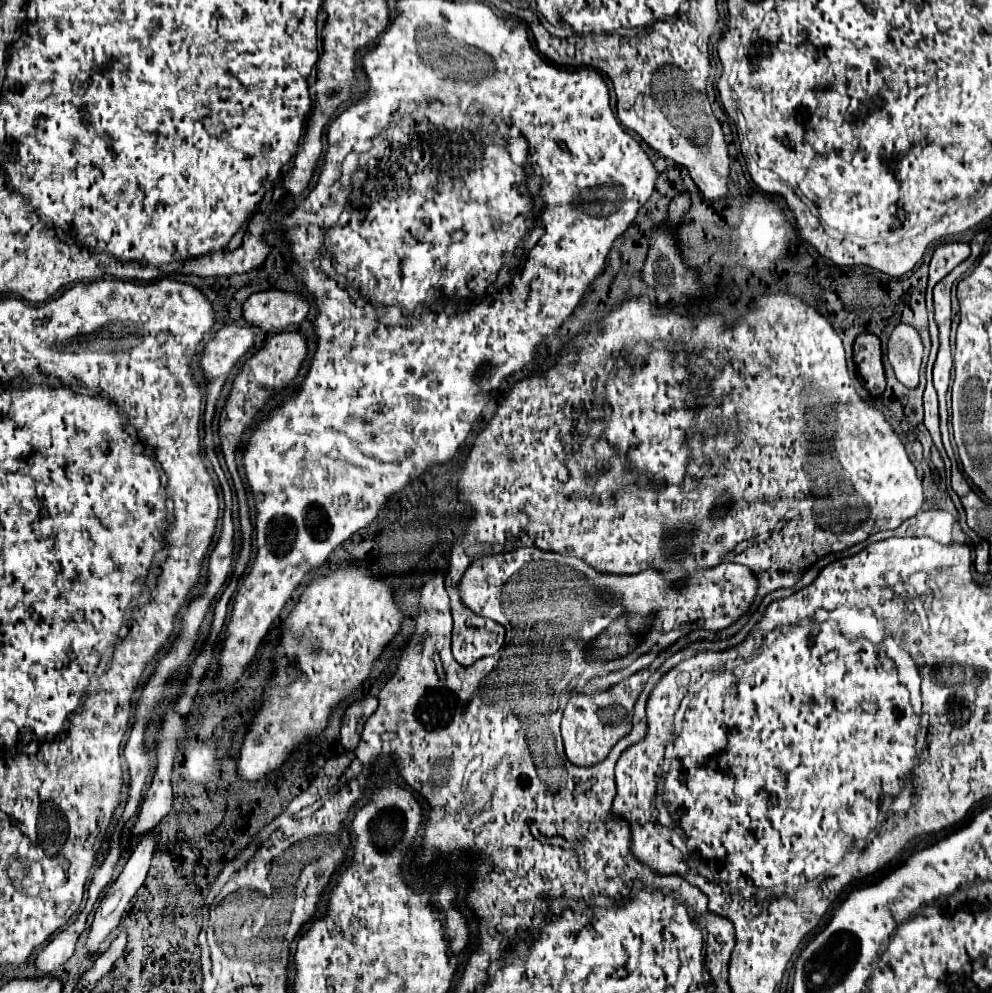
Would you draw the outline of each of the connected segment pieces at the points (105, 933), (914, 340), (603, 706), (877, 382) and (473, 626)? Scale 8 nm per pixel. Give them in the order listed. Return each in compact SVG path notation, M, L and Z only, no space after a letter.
M147 833L143 837L139 837L139 843L137 847L133 849L129 861L125 863L121 875L117 877L115 883L109 885L105 897L101 899L97 911L95 911L95 919L93 919L93 925L91 925L91 931L89 931L89 937L87 937L87 955L89 957L95 957L99 951L101 951L101 943L105 943L109 939L109 935L121 925L121 919L127 915L127 909L131 905L131 899L135 897L137 889L145 883L145 877L147 877L147 869L151 865L151 859L153 859L153 853L157 849L157 837L153 833Z
M897 325L887 343L887 357L895 369L897 379L915 389L919 385L919 367L923 357L923 345L919 333L911 325Z
M643 671L635 673L629 677L627 687L625 681L611 687L609 691L597 693L593 697L587 695L573 695L565 707L563 713L563 723L561 723L561 735L565 741L565 753L567 759L573 765L579 767L589 767L601 763L605 755L613 749L613 743L623 739L629 733L629 727L633 727L633 707L635 701L639 699L643 685L647 683L649 677L643 677Z
M861 333L853 345L853 359L863 379L863 387L871 393L871 397L879 397L887 385L879 337L873 333Z
M465 605L455 607L453 619L453 655L463 667L471 667L477 659L501 649L505 637L503 625L475 615Z

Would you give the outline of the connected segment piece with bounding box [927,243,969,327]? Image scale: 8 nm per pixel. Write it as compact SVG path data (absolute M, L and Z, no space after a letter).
M947 243L935 249L931 265L929 265L929 285L927 285L927 309L929 309L929 321L933 327L933 301L931 301L931 289L935 283L939 283L953 267L957 267L961 261L969 257L969 245L967 243Z

